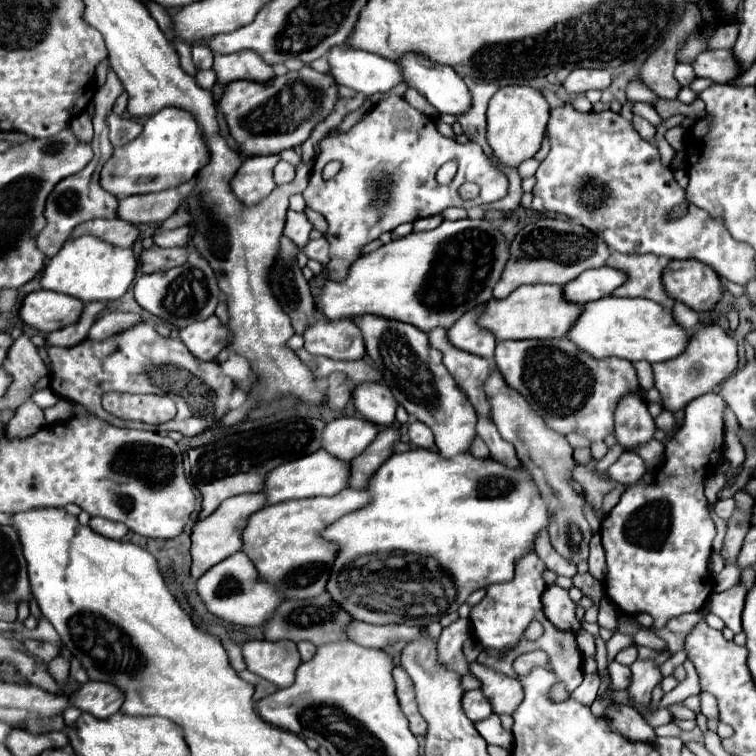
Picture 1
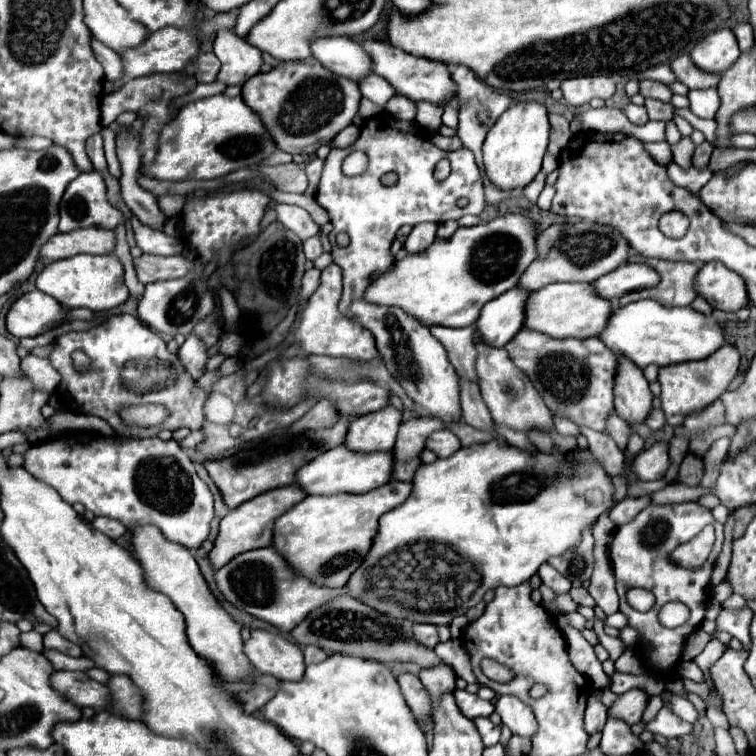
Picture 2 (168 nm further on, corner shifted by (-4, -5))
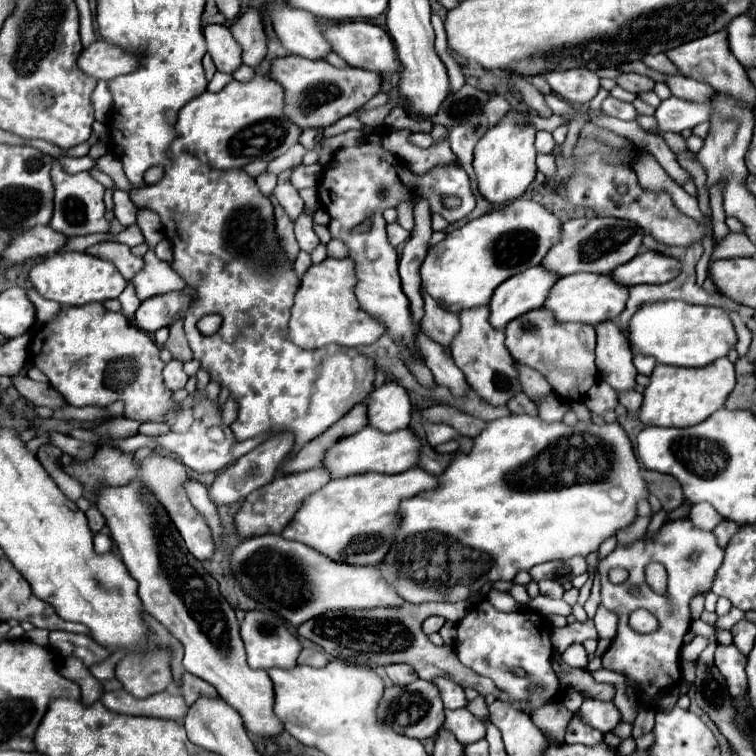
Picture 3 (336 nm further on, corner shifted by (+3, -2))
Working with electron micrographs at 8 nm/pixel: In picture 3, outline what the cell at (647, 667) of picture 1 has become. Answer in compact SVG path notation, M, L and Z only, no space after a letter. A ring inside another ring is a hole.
M586 699L580 707L580 715L584 719L584 723L592 725L594 729L608 733L612 731L620 721L620 709L614 705L614 701L606 703L606 701L598 701L598 699Z

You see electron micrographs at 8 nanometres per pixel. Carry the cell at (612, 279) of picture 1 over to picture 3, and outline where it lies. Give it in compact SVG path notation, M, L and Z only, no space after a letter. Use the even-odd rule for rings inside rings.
M642 251L628 263L616 267L610 275L618 279L618 283L626 283L626 287L638 283L666 283L680 273L680 263L672 257L658 255L654 251Z

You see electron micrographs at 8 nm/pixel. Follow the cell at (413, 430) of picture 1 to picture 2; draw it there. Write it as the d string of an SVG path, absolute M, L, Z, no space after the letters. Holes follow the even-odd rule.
M439 430L431 434L431 438L427 440L427 448L433 450L439 458L449 458L461 448L461 442L451 430Z

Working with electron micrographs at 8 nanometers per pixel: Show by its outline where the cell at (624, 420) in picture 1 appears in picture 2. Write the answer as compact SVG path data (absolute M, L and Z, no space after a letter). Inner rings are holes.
M617 356L613 394L615 394L615 410L623 420L627 420L629 424L645 422L651 410L653 394L641 368L637 368L625 356Z

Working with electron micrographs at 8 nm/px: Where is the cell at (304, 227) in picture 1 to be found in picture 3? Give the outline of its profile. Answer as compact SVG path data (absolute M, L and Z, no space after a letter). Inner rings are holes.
M286 181L282 185L276 185L274 189L274 197L278 199L278 203L282 205L282 209L286 211L286 215L290 215L290 219L298 219L304 211L304 201L300 199L298 191Z

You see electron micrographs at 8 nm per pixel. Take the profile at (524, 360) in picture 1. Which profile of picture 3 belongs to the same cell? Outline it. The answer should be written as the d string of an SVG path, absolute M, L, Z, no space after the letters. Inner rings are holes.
M534 309L506 325L506 347L512 357L544 375L552 391L566 401L580 401L596 383L596 331L584 323L558 323L546 309Z

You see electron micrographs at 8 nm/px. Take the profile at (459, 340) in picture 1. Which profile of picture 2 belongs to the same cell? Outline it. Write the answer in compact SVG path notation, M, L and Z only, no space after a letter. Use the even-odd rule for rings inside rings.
M511 288L493 302L487 302L481 310L481 318L475 322L481 338L493 346L505 346L523 326L529 296L529 290Z

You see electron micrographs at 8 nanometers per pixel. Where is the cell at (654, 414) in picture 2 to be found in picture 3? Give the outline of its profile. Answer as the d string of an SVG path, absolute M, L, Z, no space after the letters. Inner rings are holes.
M636 389L626 391L626 393L618 393L618 399L626 407L628 413L638 413L640 407L642 407L642 393L638 393Z

